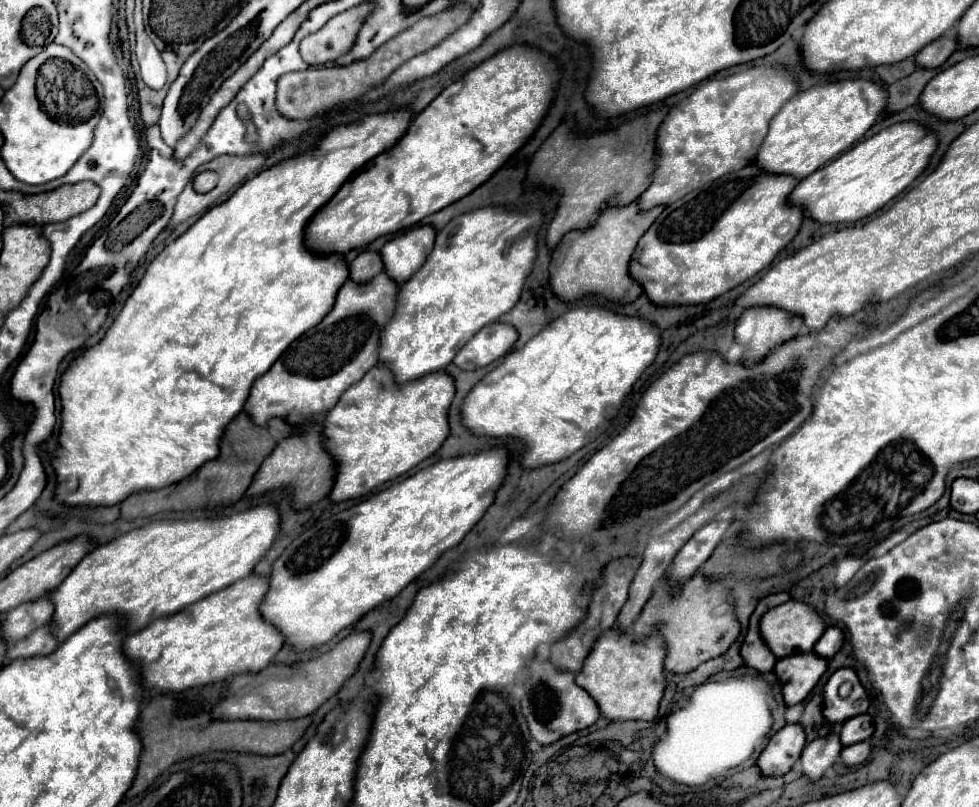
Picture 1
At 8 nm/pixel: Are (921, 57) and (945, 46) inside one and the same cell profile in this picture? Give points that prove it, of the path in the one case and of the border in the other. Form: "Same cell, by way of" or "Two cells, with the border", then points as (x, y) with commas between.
Same cell, by way of (932, 52)

